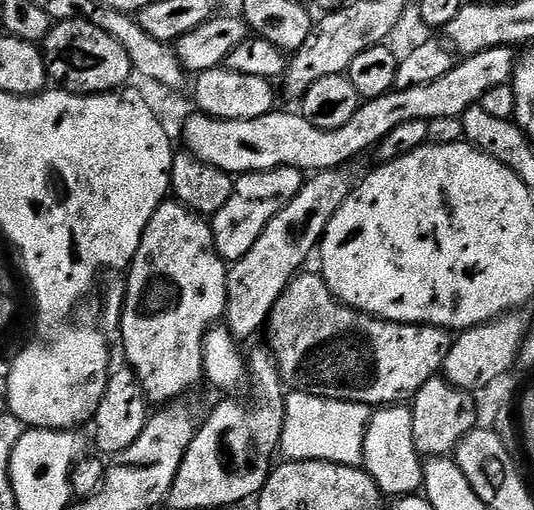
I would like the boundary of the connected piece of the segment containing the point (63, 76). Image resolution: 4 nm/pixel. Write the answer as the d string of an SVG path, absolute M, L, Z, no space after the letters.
M60 20L52 23L49 34L41 42L41 51L48 77L69 92L114 92L122 89L130 81L127 79L133 76L129 54L125 54L121 42L88 20Z

